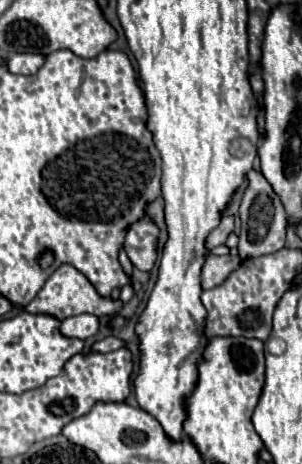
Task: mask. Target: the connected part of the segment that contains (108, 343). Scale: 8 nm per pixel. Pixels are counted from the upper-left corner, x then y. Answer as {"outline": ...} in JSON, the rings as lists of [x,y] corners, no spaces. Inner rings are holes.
{"outline":[[[109,336],[103,340],[95,342],[91,347],[91,352],[109,353],[124,347],[125,343],[117,337]]]}

